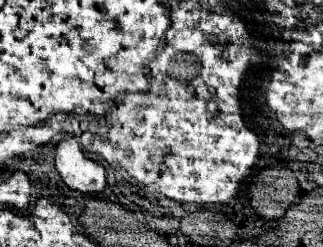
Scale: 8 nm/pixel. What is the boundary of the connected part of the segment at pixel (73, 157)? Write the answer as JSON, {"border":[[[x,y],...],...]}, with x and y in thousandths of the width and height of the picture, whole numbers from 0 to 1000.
{"border":[[[229,555],[192,563],[173,587],[167,660],[186,700],[186,725],[217,765],[254,773],[254,781],[322,773],[322,757],[328,757],[322,668],[272,644]]]}

